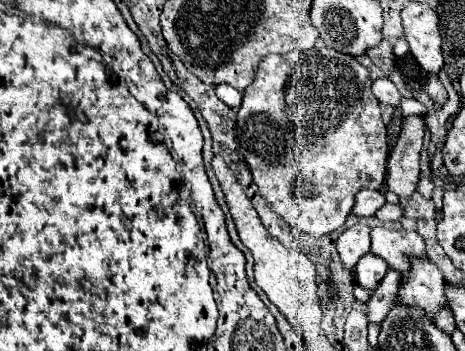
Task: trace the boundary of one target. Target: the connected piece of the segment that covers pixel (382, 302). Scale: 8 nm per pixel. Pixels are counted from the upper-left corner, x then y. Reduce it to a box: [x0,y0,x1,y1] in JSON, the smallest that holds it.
[368,268,400,324]

